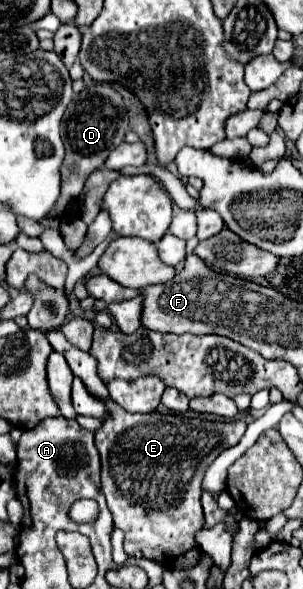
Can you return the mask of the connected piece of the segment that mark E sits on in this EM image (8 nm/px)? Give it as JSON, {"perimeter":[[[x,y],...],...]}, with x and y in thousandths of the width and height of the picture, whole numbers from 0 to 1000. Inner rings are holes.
{"perimeter":[[[165,560],[152,570],[165,587],[211,601],[238,635],[277,649],[284,662],[356,689],[337,723],[310,740],[337,778],[337,835],[376,876],[376,893],[409,900],[409,934],[429,944],[462,934],[475,947],[515,951],[541,964],[634,961],[653,947],[640,907],[673,886],[660,859],[673,801],[719,771],[792,750],[818,716],[719,716],[528,699],[416,699],[356,672],[343,649],[317,635],[317,608],[244,591],[198,560]],[[475,856],[515,856],[515,862]]]}

